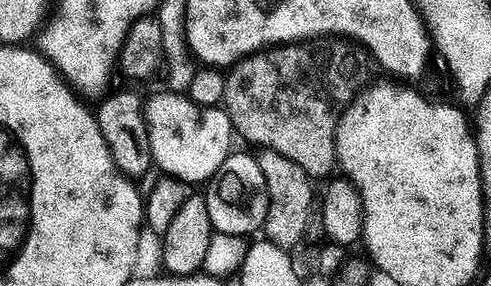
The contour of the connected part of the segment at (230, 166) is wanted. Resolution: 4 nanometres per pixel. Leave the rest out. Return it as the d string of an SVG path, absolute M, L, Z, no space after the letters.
M240 149L233 150L232 154L226 157L226 161L218 165L202 194L206 201L206 213L210 213L210 225L215 234L252 237L263 228L268 216L268 190L266 177L262 177L262 169L258 169L255 154L247 155Z

